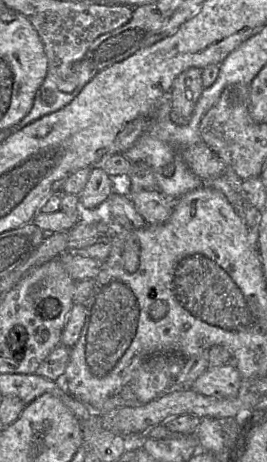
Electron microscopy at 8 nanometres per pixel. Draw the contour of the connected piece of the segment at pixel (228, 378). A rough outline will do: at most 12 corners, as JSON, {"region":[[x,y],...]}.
{"region":[[232,362],[209,367],[191,389],[237,397],[242,377]]}

